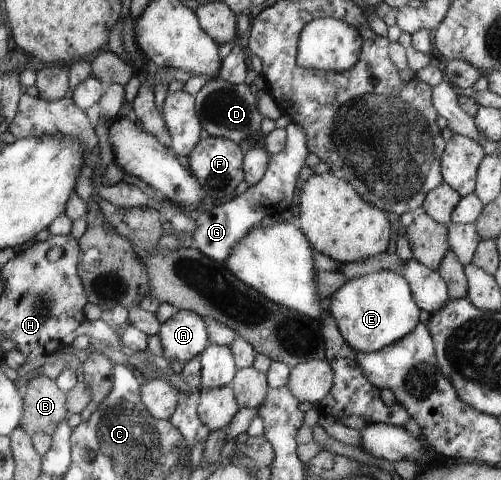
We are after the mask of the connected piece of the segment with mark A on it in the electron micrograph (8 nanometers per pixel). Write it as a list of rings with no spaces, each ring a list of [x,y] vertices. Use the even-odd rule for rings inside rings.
[[[179,311],[160,325],[157,332],[168,360],[188,362],[210,345],[207,320],[192,311]]]

